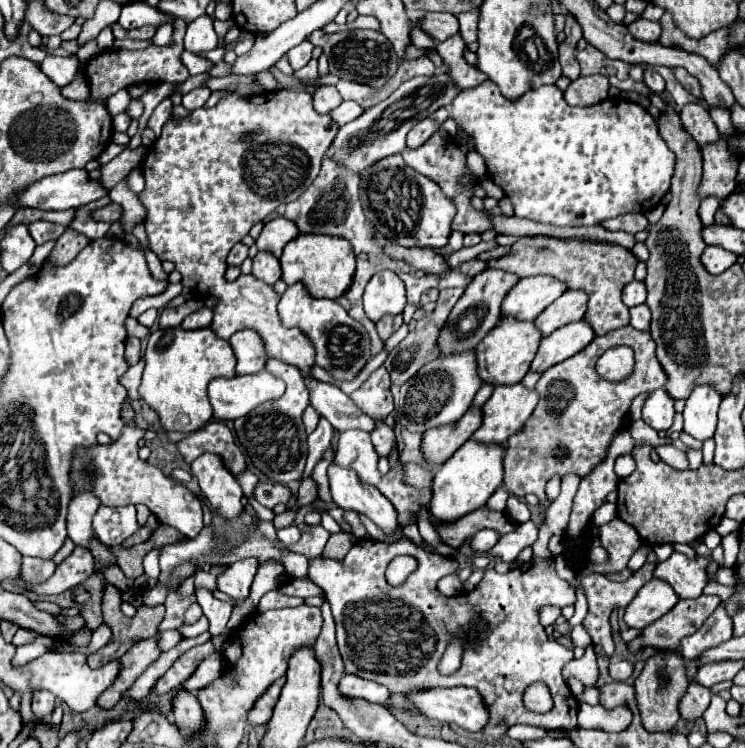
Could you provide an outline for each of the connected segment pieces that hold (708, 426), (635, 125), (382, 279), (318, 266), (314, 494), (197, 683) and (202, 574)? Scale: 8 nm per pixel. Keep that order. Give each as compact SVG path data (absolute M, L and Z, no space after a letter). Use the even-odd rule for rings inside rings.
M710 383L698 385L692 395L686 399L684 407L684 431L704 441L716 431L716 415L722 395Z
M484 81L476 87L464 89L456 95L456 99L452 101L452 119L456 121L458 129L462 129L472 141L474 141L474 149L484 157L486 161L486 175L498 185L502 187L504 195L512 201L514 205L514 215L516 217L526 217L538 223L546 223L546 225L556 225L556 227L582 227L582 225L602 225L606 219L618 217L618 215L626 215L626 213L648 213L650 209L654 209L664 195L670 191L670 181L674 175L674 165L676 165L676 155L668 149L668 145L664 143L664 139L660 139L660 131L658 125L654 121L654 117L640 107L638 103L632 103L628 99L622 97L608 97L602 103L596 103L592 107L570 107L564 99L564 93L556 87L556 85L544 85L532 91L526 91L522 95L522 99L510 101L506 99L498 87L492 81Z
M384 269L378 271L364 289L364 311L372 321L378 321L386 313L402 313L406 305L404 283L398 273Z
M298 235L292 239L280 257L282 263L282 281L290 287L302 283L312 297L328 297L338 299L352 283L356 257L352 245L342 237L328 237L328 235Z
M310 476L300 481L300 491L298 491L298 505L308 505L318 499L318 485Z
M212 655L208 659L204 659L198 667L198 671L190 677L190 681L184 683L184 687L188 691L200 691L202 687L208 687L210 681L216 681L216 677L224 671L224 659L220 655Z
M212 565L210 569L200 569L198 573L196 573L196 579L194 579L194 587L204 587L204 589L208 589L208 591L216 591L218 587L216 587L216 579L218 579L218 575L220 575L220 571L224 571L224 567L228 567L228 565Z

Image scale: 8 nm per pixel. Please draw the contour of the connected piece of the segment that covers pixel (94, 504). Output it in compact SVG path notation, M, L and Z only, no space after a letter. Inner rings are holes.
M92 493L76 495L68 505L68 537L82 547L88 547L88 541L92 539L92 517L98 509L100 501Z

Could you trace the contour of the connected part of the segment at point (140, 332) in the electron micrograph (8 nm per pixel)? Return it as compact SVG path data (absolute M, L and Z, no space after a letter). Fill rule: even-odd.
M132 317L126 321L126 329L128 329L128 337L138 337L138 339L142 339L142 337L146 337L150 333L148 327L144 327L142 323L138 323Z

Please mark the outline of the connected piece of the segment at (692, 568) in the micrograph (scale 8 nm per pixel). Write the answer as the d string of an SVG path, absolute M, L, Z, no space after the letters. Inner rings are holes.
M672 553L666 561L658 563L654 569L654 577L666 581L680 599L696 599L702 595L706 579L706 565L710 557L688 559L682 553Z

